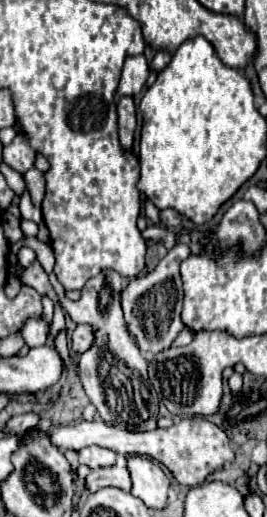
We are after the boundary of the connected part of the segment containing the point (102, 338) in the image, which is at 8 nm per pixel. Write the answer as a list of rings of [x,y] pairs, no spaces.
[[[114,270],[100,272],[98,276],[86,282],[78,302],[72,302],[64,296],[64,288],[58,284],[54,274],[50,276],[50,282],[60,296],[64,312],[72,318],[72,322],[94,326],[94,346],[90,346],[86,354],[80,354],[80,380],[90,402],[98,408],[100,418],[106,424],[124,430],[154,430],[158,420],[158,394],[154,394],[154,386],[148,378],[148,360],[130,338],[126,322],[122,318],[122,276]]]

